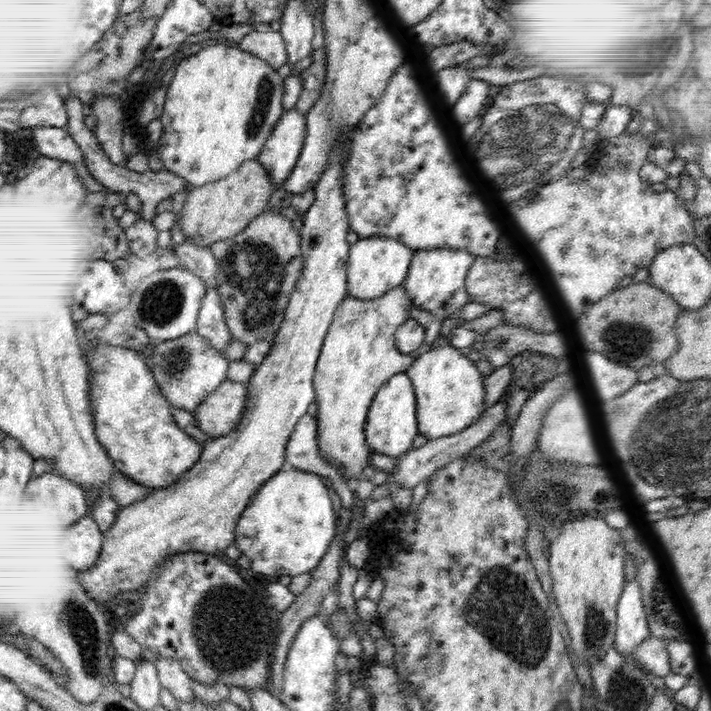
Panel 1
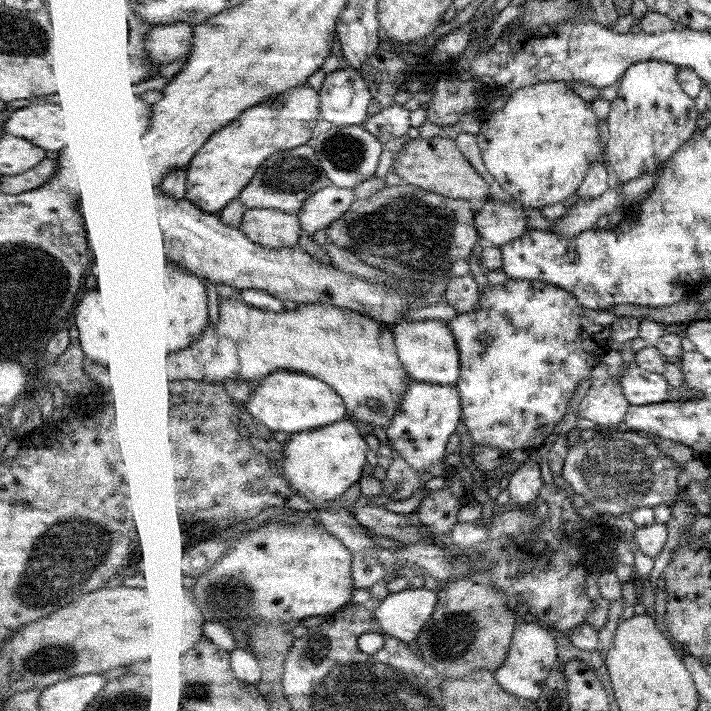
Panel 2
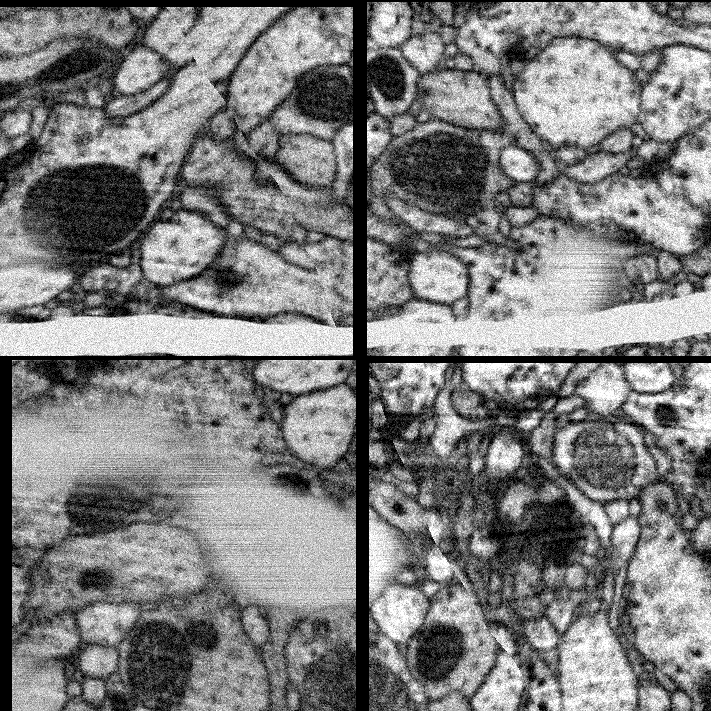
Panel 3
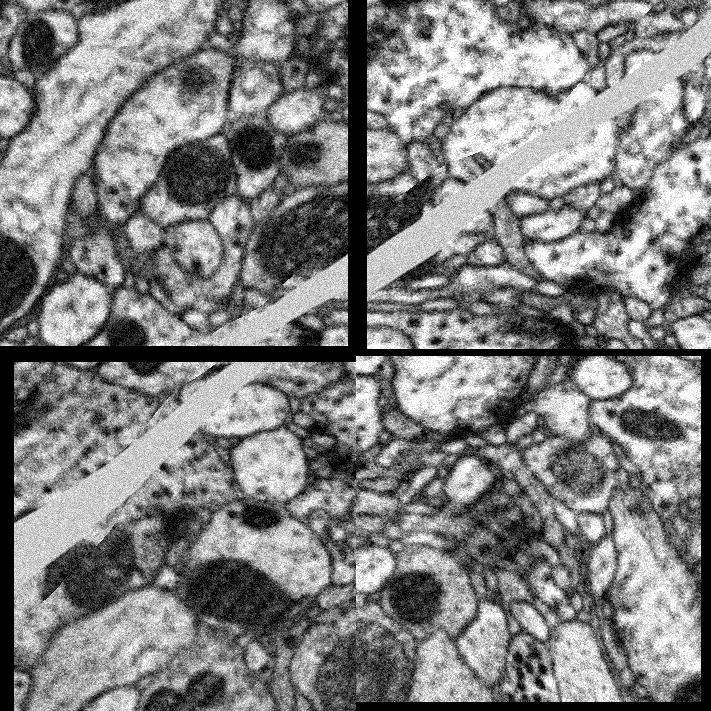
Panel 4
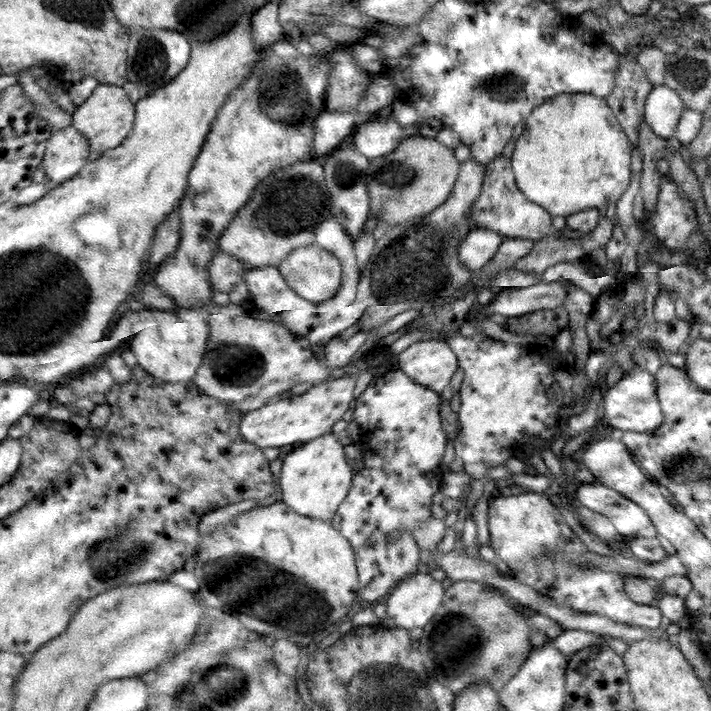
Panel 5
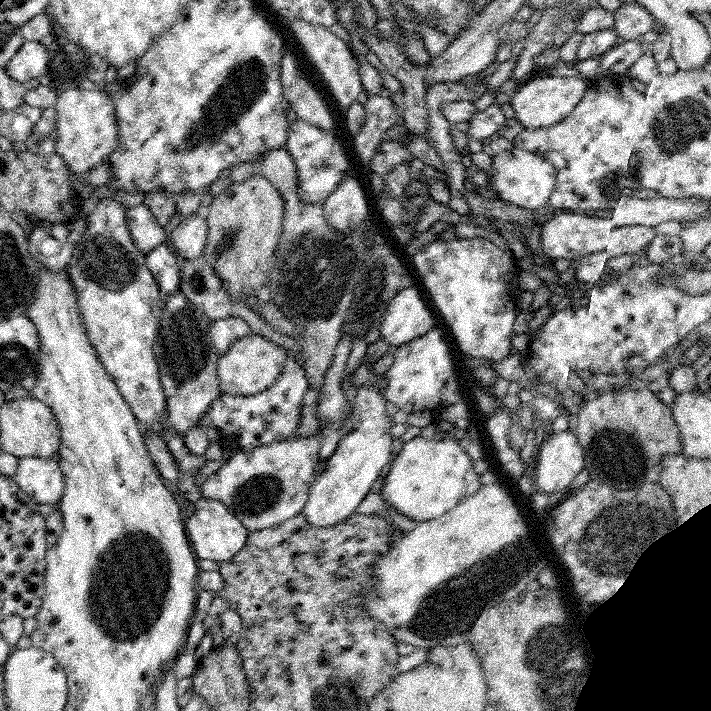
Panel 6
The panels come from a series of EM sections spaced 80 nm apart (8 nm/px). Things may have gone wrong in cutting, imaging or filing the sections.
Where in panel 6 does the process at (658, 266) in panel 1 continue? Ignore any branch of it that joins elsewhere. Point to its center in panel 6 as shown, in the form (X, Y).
(707, 434)

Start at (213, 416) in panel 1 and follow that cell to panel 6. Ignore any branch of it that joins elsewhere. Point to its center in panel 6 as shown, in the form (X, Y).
(249, 366)

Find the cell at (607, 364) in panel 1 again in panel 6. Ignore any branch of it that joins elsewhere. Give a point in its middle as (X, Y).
(561, 460)

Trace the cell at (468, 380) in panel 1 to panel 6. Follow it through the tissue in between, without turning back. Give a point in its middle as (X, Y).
(431, 481)

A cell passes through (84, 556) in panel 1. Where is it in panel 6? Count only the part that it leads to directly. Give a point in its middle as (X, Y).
(41, 477)

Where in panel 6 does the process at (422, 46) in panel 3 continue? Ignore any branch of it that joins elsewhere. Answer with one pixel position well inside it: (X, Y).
(188, 236)

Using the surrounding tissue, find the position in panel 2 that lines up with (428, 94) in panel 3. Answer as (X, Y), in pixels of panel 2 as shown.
(391, 163)

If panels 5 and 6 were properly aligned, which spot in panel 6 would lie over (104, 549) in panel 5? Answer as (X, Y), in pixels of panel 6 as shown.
(330, 691)

